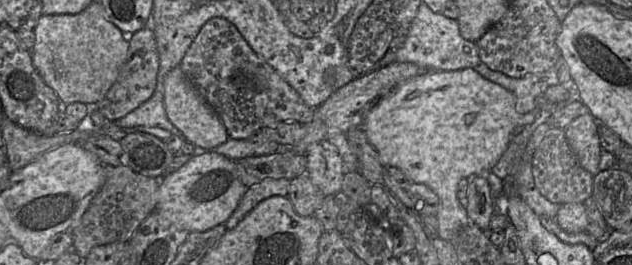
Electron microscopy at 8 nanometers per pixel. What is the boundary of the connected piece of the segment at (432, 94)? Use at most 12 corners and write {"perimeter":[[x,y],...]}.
{"perimeter":[[471,68],[424,71],[363,128],[385,167],[439,197],[437,236],[471,222],[462,178],[519,128],[516,98]]}

